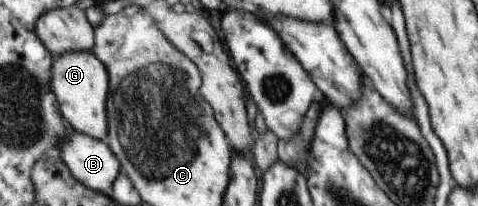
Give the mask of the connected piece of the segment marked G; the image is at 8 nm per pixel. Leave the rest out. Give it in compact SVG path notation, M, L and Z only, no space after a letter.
M67 52L55 59L52 73L53 94L56 94L65 122L74 131L98 141L109 136L110 75L106 68L93 52Z

